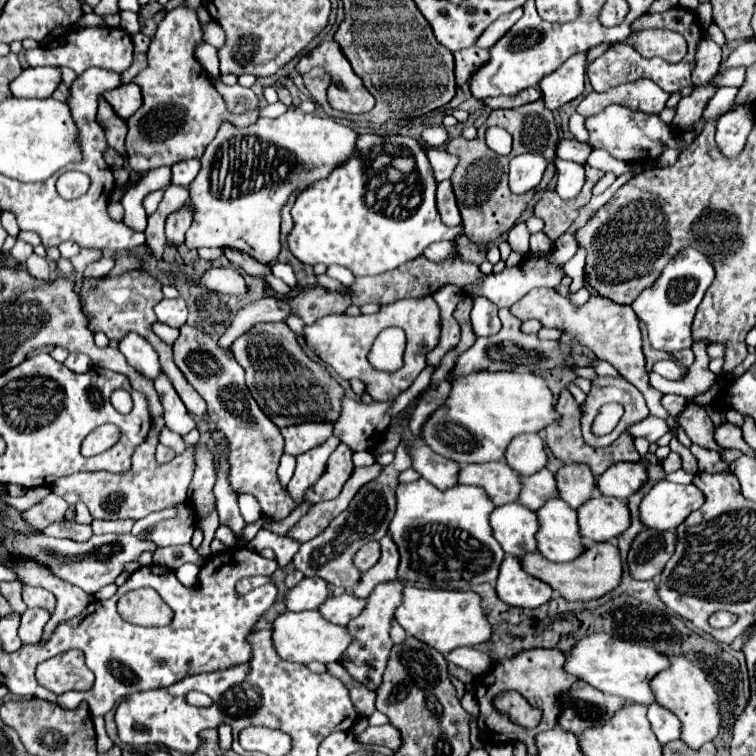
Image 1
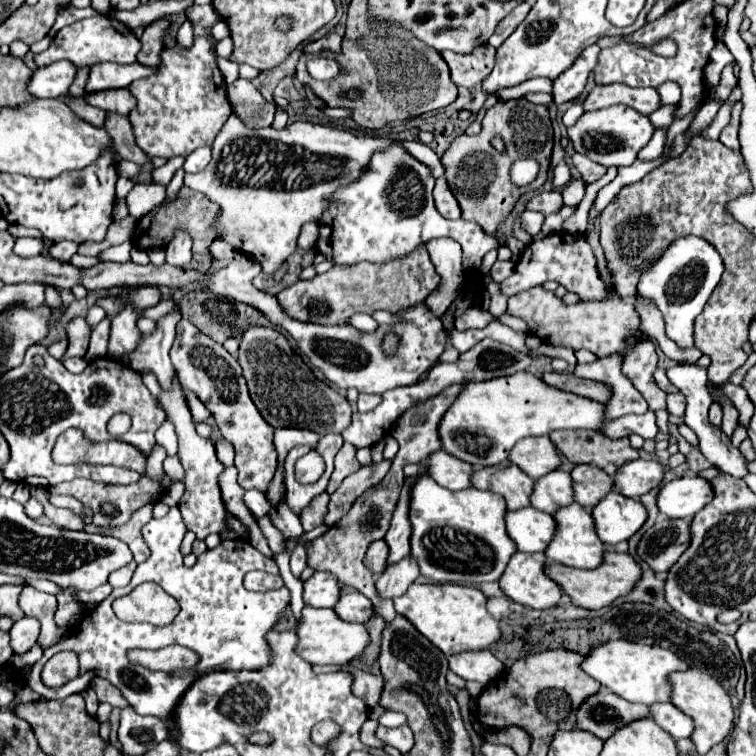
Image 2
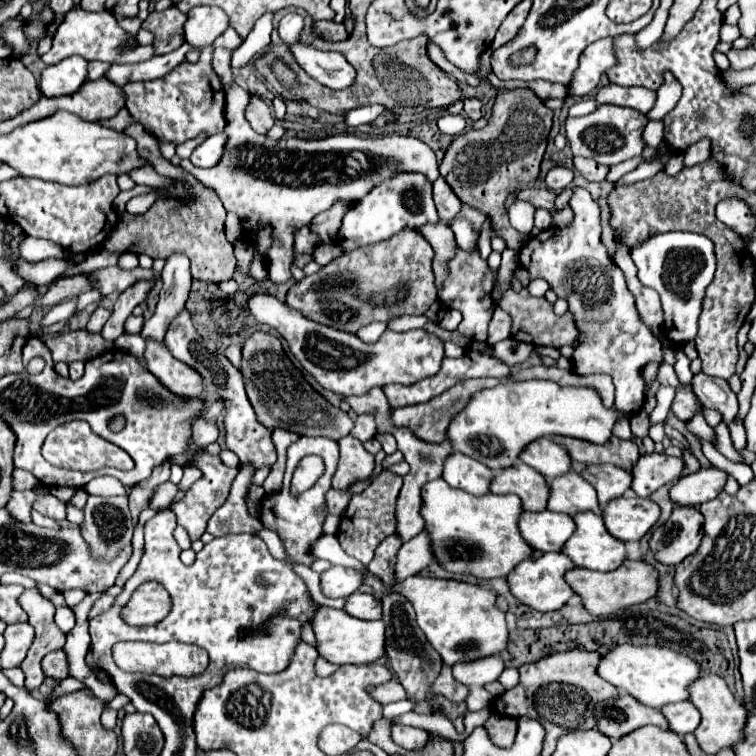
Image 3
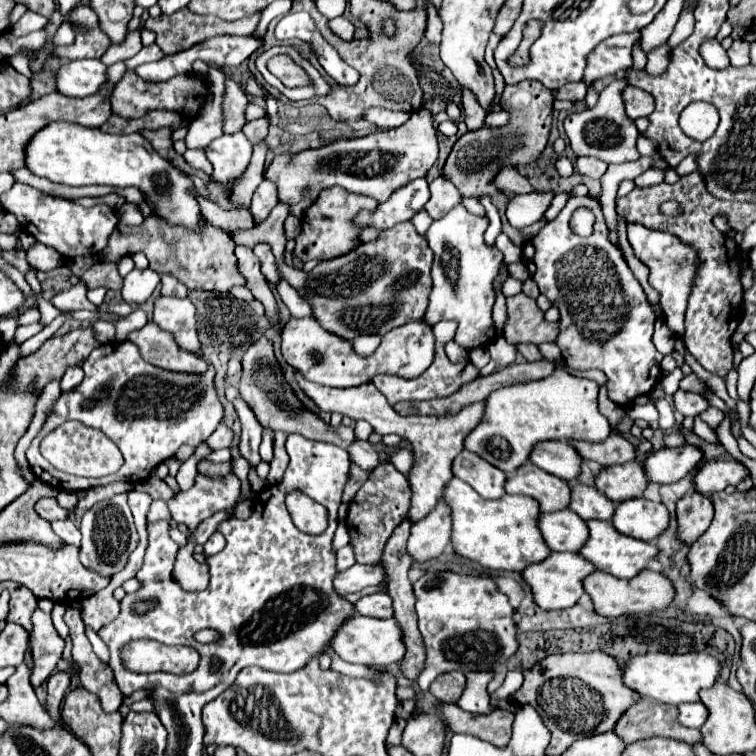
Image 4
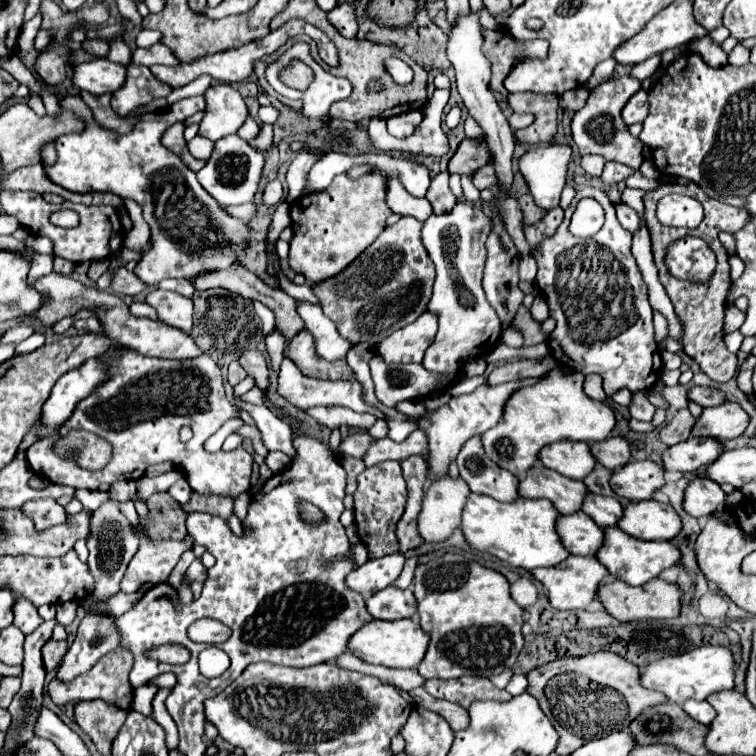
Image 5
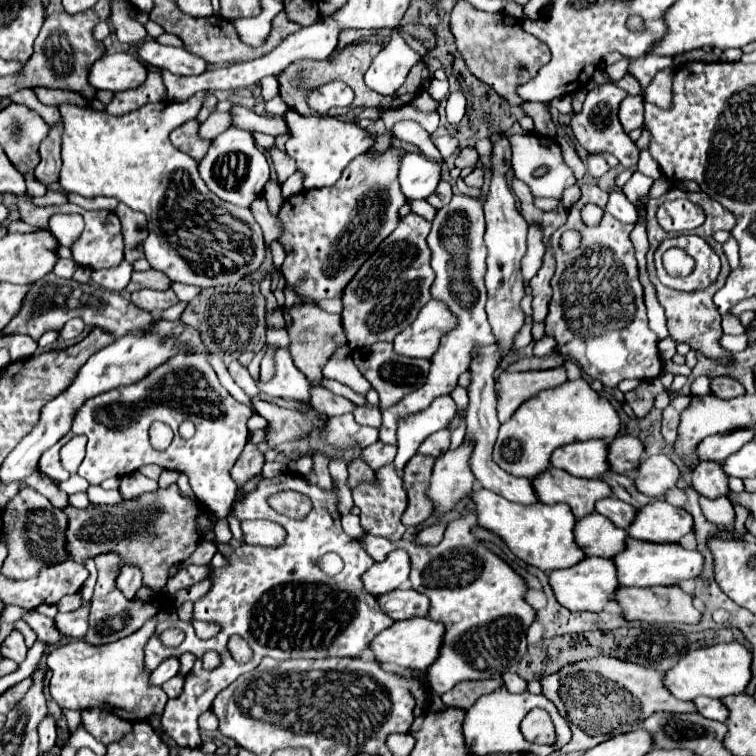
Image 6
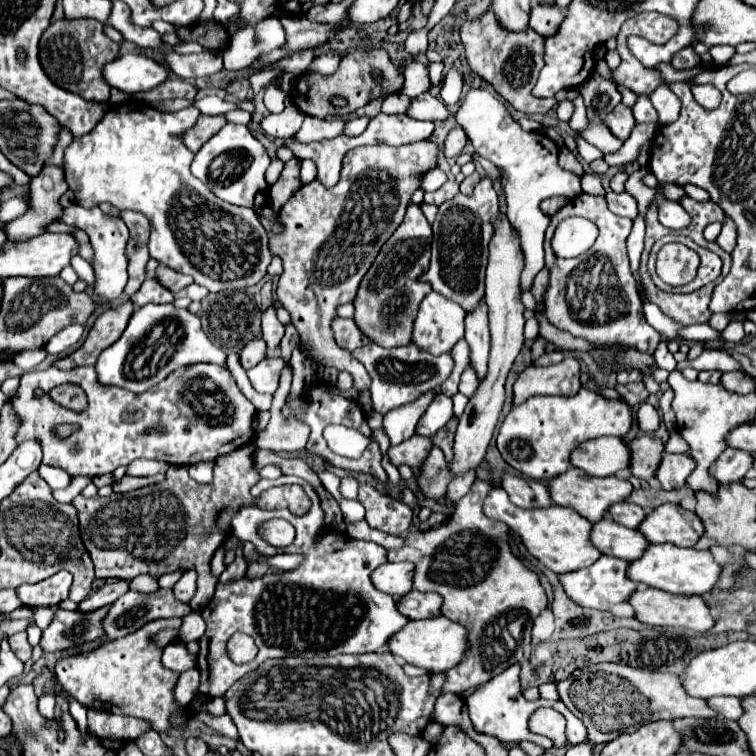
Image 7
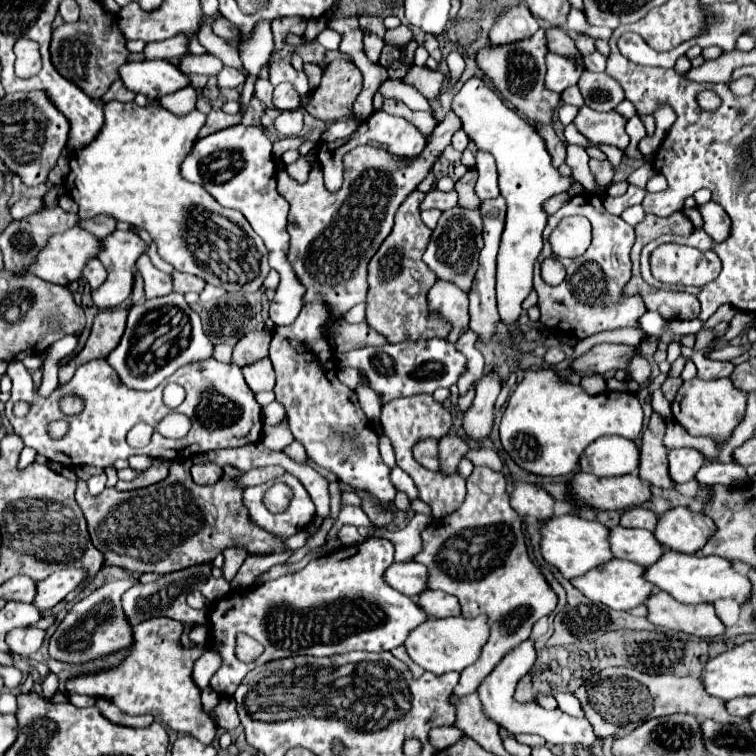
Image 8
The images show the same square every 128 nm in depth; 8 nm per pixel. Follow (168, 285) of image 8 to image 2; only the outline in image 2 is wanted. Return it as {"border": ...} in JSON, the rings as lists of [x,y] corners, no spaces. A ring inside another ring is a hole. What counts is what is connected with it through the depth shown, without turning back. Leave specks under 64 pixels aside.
{"border":[[[184,318],[176,326],[176,340],[170,358],[180,384],[196,392],[196,396],[212,412],[212,418],[216,420],[222,436],[234,444],[234,466],[238,468],[238,484],[244,490],[260,490],[266,494],[278,464],[278,454],[274,450],[274,428],[262,418],[262,414],[254,406],[238,360],[228,354],[224,346],[216,344],[212,338],[202,334],[192,322]]]}

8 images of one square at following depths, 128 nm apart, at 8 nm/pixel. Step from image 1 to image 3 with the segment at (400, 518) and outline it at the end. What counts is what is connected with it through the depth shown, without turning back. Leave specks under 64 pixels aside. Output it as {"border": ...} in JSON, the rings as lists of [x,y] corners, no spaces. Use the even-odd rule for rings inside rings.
{"border":[[[438,478],[422,486],[424,530],[430,536],[430,548],[436,564],[450,574],[468,574],[478,580],[490,580],[508,576],[508,572],[526,556],[532,556],[532,548],[520,536],[516,522],[520,516],[520,498],[516,494],[484,494],[472,496],[464,490],[448,488]]]}

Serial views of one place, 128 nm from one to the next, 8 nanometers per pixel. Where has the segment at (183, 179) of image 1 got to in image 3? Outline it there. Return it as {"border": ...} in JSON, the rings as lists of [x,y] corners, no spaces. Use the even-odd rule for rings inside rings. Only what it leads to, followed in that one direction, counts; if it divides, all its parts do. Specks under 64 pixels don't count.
{"border":[[[216,134],[216,136],[208,136],[190,156],[192,164],[200,166],[200,168],[210,168],[214,166],[224,150],[224,134]]]}

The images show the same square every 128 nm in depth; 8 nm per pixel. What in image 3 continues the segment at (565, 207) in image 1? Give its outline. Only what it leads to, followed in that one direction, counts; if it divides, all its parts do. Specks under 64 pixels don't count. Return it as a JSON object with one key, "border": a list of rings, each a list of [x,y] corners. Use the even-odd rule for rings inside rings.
{"border":[[[582,156],[573,158],[574,168],[588,181],[600,182],[606,178],[608,174],[608,166],[602,166],[602,164],[596,164],[594,160],[588,160]],[[526,187],[518,191],[517,198],[522,201],[530,202],[534,208],[546,208],[554,210],[557,194],[546,188]]]}

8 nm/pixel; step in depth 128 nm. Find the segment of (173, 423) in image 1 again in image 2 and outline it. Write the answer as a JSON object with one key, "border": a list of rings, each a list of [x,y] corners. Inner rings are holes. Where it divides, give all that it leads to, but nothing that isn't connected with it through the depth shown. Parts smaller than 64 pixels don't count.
{"border":[[[180,314],[166,316],[158,320],[158,328],[152,334],[146,334],[132,352],[132,356],[126,356],[126,364],[130,368],[142,368],[146,372],[152,372],[160,386],[164,390],[172,390],[172,380],[174,380],[174,368],[170,364],[170,348],[174,342],[174,328],[180,320]]]}

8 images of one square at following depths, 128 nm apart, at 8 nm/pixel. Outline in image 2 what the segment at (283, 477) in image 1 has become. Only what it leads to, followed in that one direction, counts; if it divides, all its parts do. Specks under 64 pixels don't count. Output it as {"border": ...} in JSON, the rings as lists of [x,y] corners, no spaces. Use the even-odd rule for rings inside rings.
{"border":[[[282,488],[282,496],[276,502],[276,506],[270,508],[268,516],[270,516],[272,524],[284,534],[284,538],[296,538],[296,536],[304,534],[304,530],[298,524],[298,516],[292,514],[286,504],[286,488]]]}

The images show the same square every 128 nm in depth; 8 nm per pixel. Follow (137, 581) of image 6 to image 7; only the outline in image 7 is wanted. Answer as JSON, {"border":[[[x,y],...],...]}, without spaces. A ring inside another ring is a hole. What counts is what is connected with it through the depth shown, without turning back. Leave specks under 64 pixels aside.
{"border":[[[120,580],[120,582],[106,584],[106,586],[102,586],[100,590],[92,592],[92,594],[78,606],[78,610],[80,610],[80,612],[94,612],[94,610],[98,610],[98,608],[102,608],[102,606],[108,606],[112,600],[116,600],[116,598],[120,598],[124,592],[128,592],[128,588],[130,588],[130,580]]]}

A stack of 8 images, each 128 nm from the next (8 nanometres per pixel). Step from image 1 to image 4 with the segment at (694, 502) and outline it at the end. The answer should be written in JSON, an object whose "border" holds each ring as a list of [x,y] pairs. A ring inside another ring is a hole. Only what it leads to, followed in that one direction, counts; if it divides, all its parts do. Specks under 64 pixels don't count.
{"border":[[[708,460],[692,478],[694,490],[702,496],[712,496],[730,484],[738,484],[746,476],[746,470],[736,460]]]}

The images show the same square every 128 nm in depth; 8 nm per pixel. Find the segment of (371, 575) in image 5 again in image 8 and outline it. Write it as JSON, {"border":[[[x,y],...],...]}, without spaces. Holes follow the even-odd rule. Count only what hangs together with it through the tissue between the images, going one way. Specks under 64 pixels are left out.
{"border":[[[394,562],[384,572],[384,580],[394,590],[412,598],[424,590],[426,572],[418,562]]]}

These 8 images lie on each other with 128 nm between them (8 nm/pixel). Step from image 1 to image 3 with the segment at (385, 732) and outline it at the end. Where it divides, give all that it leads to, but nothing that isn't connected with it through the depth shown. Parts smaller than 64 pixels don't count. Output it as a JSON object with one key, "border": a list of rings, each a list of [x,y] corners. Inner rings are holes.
{"border":[[[394,724],[392,740],[406,750],[420,750],[428,740],[428,732],[422,728],[414,728],[414,726],[396,726]]]}

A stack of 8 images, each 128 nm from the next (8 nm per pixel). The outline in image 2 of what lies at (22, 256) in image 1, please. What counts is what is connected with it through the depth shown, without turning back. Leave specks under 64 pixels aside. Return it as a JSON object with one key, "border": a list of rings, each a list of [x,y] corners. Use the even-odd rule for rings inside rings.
{"border":[[[18,238],[16,246],[14,246],[14,252],[24,258],[36,256],[36,254],[40,254],[40,250],[42,250],[42,240],[38,240],[38,238]]]}

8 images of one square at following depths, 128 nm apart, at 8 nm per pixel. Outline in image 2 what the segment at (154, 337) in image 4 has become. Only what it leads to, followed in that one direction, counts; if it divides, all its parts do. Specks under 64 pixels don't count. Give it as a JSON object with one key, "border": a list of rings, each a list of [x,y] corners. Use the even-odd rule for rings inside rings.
{"border":[[[174,380],[174,390],[172,392],[162,392],[162,404],[166,408],[166,414],[170,416],[170,420],[176,426],[176,434],[178,434],[178,456],[180,462],[186,470],[184,476],[184,486],[186,492],[180,498],[180,512],[184,516],[184,524],[188,526],[190,532],[196,534],[197,539],[205,540],[210,534],[222,534],[226,530],[226,510],[220,498],[220,488],[218,488],[218,474],[224,470],[224,466],[218,462],[216,452],[214,452],[214,442],[210,438],[200,438],[194,430],[194,420],[190,416],[188,404],[184,400],[184,390],[180,388],[180,384]]]}

